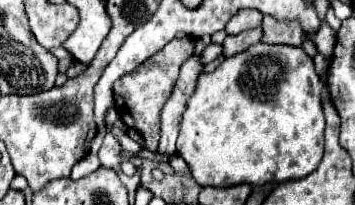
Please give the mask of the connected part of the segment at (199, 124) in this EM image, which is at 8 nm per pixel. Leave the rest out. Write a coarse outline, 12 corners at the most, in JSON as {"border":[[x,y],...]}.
{"border":[[251,45],[199,75],[177,137],[201,187],[305,177],[321,79]]}

